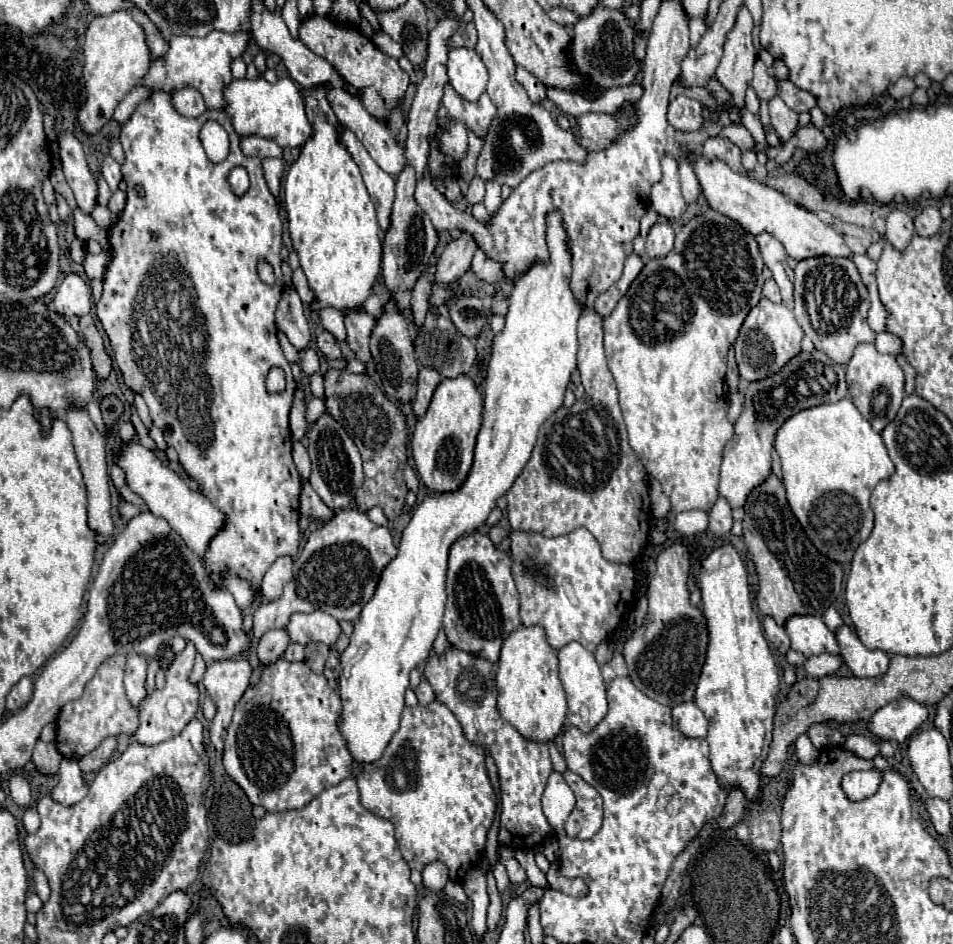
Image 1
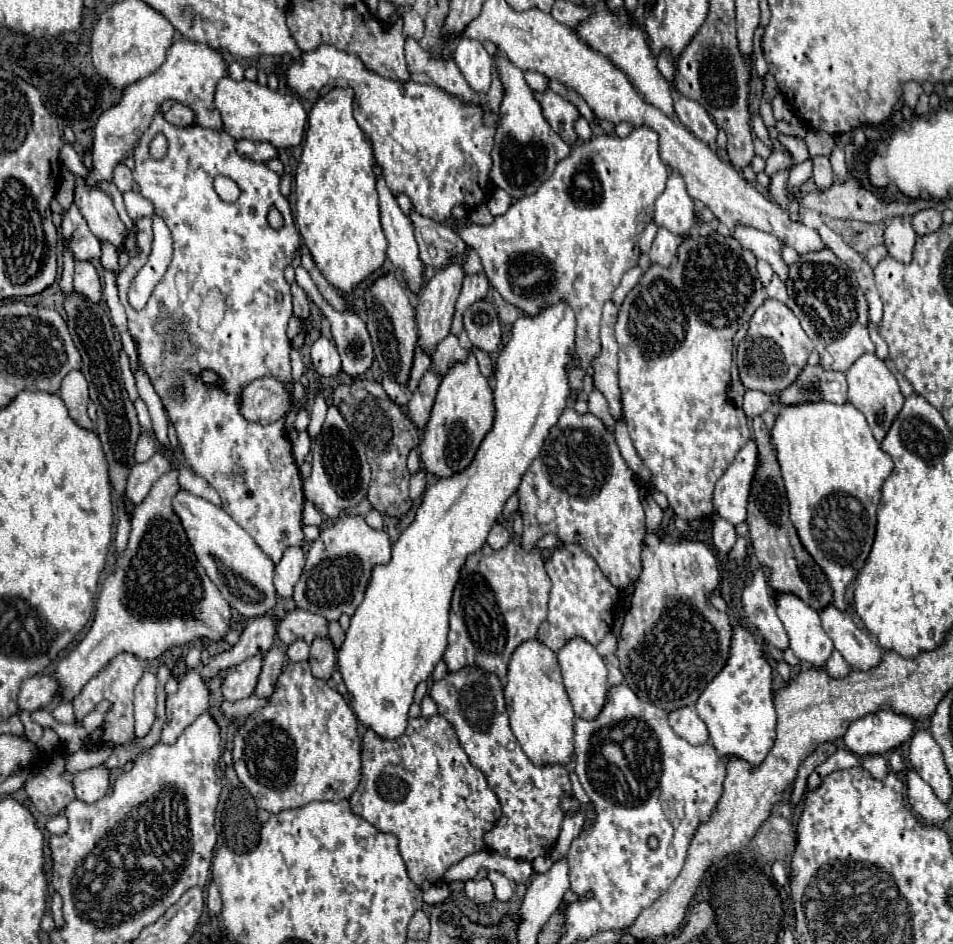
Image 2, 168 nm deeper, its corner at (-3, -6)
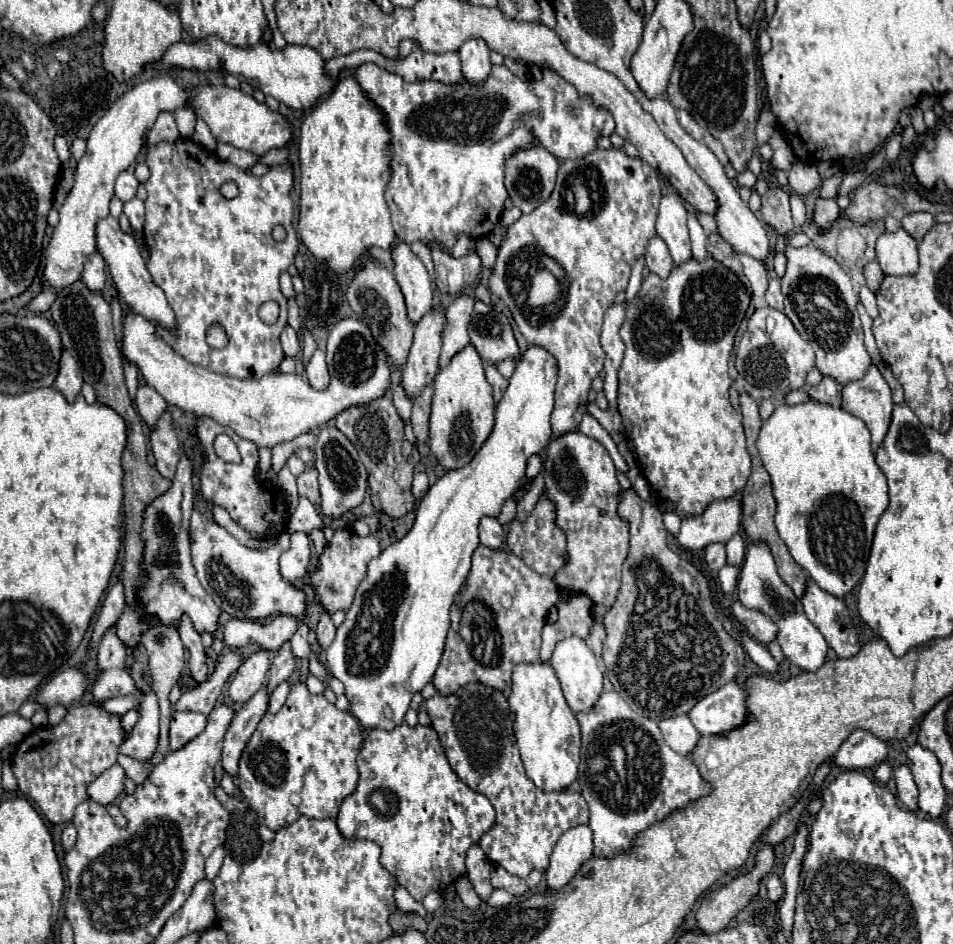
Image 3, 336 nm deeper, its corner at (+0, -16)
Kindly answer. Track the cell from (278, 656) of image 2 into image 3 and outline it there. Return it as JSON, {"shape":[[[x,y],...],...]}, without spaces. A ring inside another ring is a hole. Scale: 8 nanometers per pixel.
{"shape":[[[266,684],[242,706],[240,712],[234,714],[228,732],[224,736],[224,748],[222,748],[222,766],[228,774],[236,776],[238,772],[238,758],[242,754],[242,748],[246,746],[246,740],[256,730],[260,718],[268,712],[268,688]]]}

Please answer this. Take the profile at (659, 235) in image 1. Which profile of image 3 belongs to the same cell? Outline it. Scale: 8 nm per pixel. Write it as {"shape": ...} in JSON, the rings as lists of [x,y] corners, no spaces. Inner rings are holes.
{"shape":[[[654,236],[650,242],[648,242],[648,248],[646,248],[646,266],[650,272],[658,274],[660,278],[666,278],[674,266],[674,260],[668,252],[668,246],[666,242],[660,238],[660,236]]]}

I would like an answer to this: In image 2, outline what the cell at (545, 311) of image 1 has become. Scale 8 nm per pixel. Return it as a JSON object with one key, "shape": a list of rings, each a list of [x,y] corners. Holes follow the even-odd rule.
{"shape":[[[567,304],[549,306],[549,308],[545,308],[545,310],[543,310],[539,316],[535,316],[535,318],[531,318],[531,316],[521,316],[521,318],[513,324],[511,340],[509,340],[509,344],[507,344],[505,348],[501,348],[499,358],[497,358],[497,364],[495,364],[495,382],[497,382],[497,384],[495,384],[495,390],[493,390],[493,394],[495,394],[495,422],[493,422],[493,428],[487,432],[487,436],[483,438],[483,442],[481,442],[481,446],[479,446],[473,462],[471,462],[465,470],[461,470],[461,472],[457,472],[457,474],[453,474],[453,476],[449,476],[449,478],[439,478],[433,486],[427,488],[427,492],[425,492],[425,496],[423,496],[423,502],[421,502],[421,506],[417,508],[415,520],[411,522],[411,526],[407,526],[407,530],[405,530],[405,532],[397,538],[397,542],[393,544],[391,560],[389,560],[387,564],[377,564],[377,566],[373,566],[373,572],[371,572],[371,578],[369,578],[369,586],[367,586],[367,590],[365,590],[365,598],[363,598],[361,606],[357,606],[355,614],[351,616],[351,624],[349,624],[349,628],[347,628],[347,632],[345,632],[345,640],[343,640],[341,648],[337,650],[337,666],[339,666],[339,672],[341,672],[343,682],[345,682],[345,686],[347,686],[349,706],[353,708],[357,720],[359,720],[365,728],[375,730],[381,738],[393,740],[393,738],[399,738],[399,736],[405,732],[407,718],[409,718],[407,712],[409,712],[409,706],[413,704],[413,692],[415,692],[417,684],[423,682],[423,680],[427,680],[427,678],[431,676],[433,668],[437,666],[437,662],[443,658],[443,652],[445,652],[445,648],[447,648],[447,632],[449,632],[449,604],[451,604],[453,588],[455,588],[455,584],[457,584],[457,580],[459,580],[459,572],[461,572],[461,568],[465,566],[467,556],[473,554],[473,552],[477,552],[477,550],[485,544],[487,534],[489,534],[491,526],[495,524],[497,516],[501,514],[507,498],[509,498],[509,496],[517,490],[517,486],[521,484],[521,478],[523,478],[525,470],[531,466],[533,458],[537,458],[537,454],[539,454],[539,450],[541,450],[541,446],[543,446],[549,430],[557,424],[561,412],[565,410],[567,398],[569,398],[569,384],[567,384],[567,370],[565,370],[565,368],[567,368],[569,364],[577,364],[577,360],[571,358],[571,350],[573,350],[573,348],[575,348],[575,314],[573,314],[571,306],[567,306]]]}

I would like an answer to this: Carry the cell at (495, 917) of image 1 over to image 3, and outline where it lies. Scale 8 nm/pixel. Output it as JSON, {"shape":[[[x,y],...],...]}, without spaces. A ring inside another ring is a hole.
{"shape":[[[458,878],[458,880],[454,882],[454,886],[456,886],[456,894],[460,896],[460,900],[464,902],[466,908],[470,908],[470,910],[480,908],[482,900],[480,900],[478,894],[474,892],[474,888],[472,888],[472,884],[470,884],[468,878]]]}

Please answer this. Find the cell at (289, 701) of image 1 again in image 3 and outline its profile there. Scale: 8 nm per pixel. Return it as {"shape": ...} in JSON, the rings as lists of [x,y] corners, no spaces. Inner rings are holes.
{"shape":[[[296,680],[296,682],[290,682],[290,694],[286,698],[286,704],[282,706],[282,710],[278,714],[270,714],[270,716],[264,716],[256,728],[256,732],[252,734],[252,738],[248,740],[242,756],[240,756],[240,766],[238,766],[238,786],[242,790],[242,794],[246,796],[246,800],[250,802],[250,806],[256,810],[258,814],[258,822],[272,828],[274,832],[278,828],[284,828],[288,824],[292,824],[294,820],[298,820],[300,816],[306,816],[306,818],[336,818],[338,816],[338,810],[342,806],[342,802],[356,790],[358,786],[358,768],[356,768],[356,756],[358,756],[358,750],[360,750],[360,744],[362,744],[362,730],[360,730],[360,724],[358,720],[350,714],[350,712],[342,712],[338,710],[334,704],[330,704],[324,696],[316,696],[316,694],[310,694],[306,684]]]}

